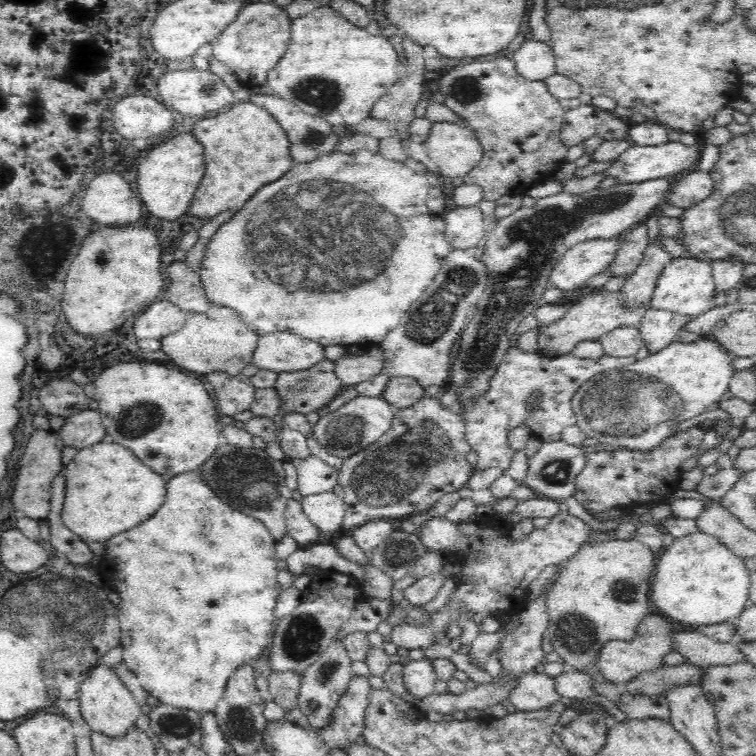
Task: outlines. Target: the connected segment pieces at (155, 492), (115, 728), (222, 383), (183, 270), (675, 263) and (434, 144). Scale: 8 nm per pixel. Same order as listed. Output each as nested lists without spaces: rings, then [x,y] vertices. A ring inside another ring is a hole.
[[[100,442],[80,449],[66,466],[62,523],[86,544],[110,540],[150,518],[164,502],[166,480],[146,466],[132,450],[114,442]]]
[[[102,662],[90,669],[90,674],[87,674],[84,678],[79,684],[78,691],[83,719],[93,731],[114,738],[124,736],[128,729],[136,724],[136,720],[141,714],[140,704],[138,704],[130,689],[114,671]]]
[[[216,371],[202,376],[216,391],[216,404],[220,414],[235,417],[239,413],[248,414],[255,400],[255,391],[252,380],[241,373],[237,376]]]
[[[174,261],[167,267],[170,279],[164,299],[173,302],[186,314],[188,312],[208,312],[211,301],[206,296],[199,272],[190,270],[185,261]]]
[[[678,257],[671,260],[667,266],[663,268],[662,274],[658,277],[651,306],[656,309],[672,311],[679,315],[688,315],[694,318],[699,314],[705,313],[712,307],[715,295],[711,263],[709,261],[696,259],[695,257]]]
[[[450,121],[431,123],[426,150],[444,176],[464,176],[478,166],[483,155],[475,132]]]

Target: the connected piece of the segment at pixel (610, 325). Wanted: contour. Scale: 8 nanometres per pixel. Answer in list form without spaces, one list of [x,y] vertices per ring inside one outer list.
[[[597,290],[582,297],[576,304],[569,307],[566,314],[557,321],[547,324],[537,334],[537,350],[546,356],[562,356],[572,352],[572,349],[582,340],[599,340],[607,332],[615,328],[634,325],[639,328],[639,324],[645,312],[650,306],[640,306],[640,308],[625,308],[619,300],[619,291],[608,292],[607,290]]]

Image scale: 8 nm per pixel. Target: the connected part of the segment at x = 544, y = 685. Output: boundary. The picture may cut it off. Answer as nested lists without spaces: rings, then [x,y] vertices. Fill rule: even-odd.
[[[530,672],[521,676],[509,694],[509,700],[515,708],[526,712],[546,708],[560,701],[559,698],[554,677],[544,672]]]

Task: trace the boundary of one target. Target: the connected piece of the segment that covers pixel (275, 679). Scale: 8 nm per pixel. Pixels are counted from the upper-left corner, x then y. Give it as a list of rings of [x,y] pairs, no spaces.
[[[272,671],[267,677],[269,691],[273,695],[273,701],[276,704],[286,711],[298,707],[299,688],[301,687],[303,675],[292,671]]]

